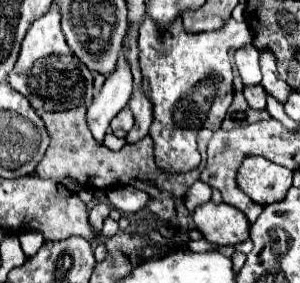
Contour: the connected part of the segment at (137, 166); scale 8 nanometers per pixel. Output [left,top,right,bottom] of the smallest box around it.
[36,106,204,232]

